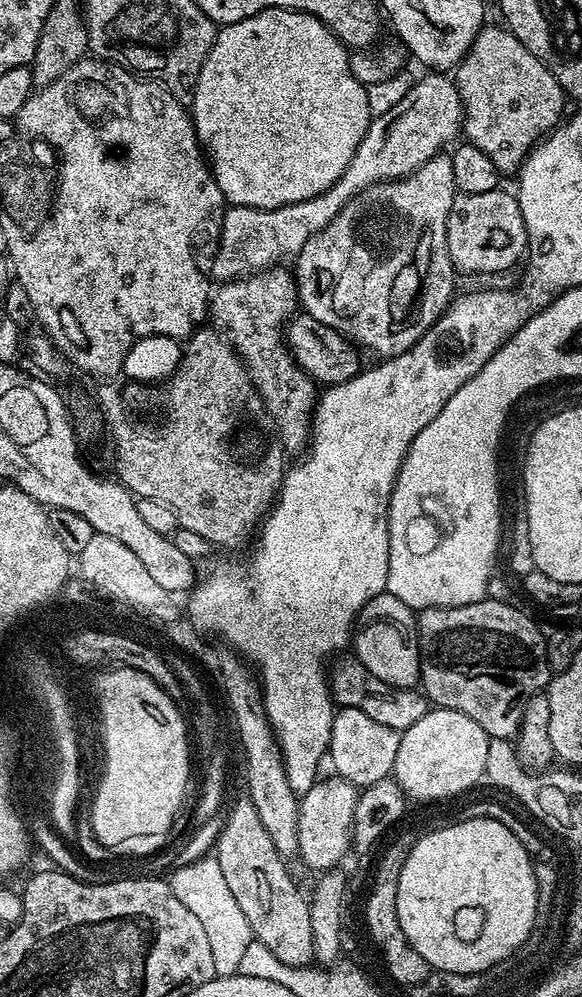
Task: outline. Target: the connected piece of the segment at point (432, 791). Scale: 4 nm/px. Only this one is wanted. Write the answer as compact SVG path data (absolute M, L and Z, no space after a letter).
M433 707L414 726L410 726L406 731L400 733L400 745L398 746L398 758L394 762L392 771L394 779L403 790L405 797L420 802L451 801L452 796L460 796L463 792L468 792L479 780L485 779L486 770L486 750L490 737L474 718L466 718L466 714L458 714L458 710L449 708Z

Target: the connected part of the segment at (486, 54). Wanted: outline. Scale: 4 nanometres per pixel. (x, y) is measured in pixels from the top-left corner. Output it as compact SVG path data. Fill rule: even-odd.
M499 23L491 24L481 28L474 38L470 50L454 69L454 79L464 107L462 132L467 143L478 146L478 150L482 150L482 154L486 154L486 158L494 162L501 174L508 174L515 173L529 152L561 123L566 93L552 71L537 56L530 54L526 46L522 46L513 32Z

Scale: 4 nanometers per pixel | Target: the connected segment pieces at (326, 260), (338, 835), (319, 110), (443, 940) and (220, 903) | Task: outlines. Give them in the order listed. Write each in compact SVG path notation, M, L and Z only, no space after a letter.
M448 154L430 158L430 162L426 162L421 168L414 170L401 180L384 180L380 184L375 184L359 192L354 199L346 202L346 206L342 206L342 210L333 218L330 226L326 226L321 232L309 238L299 256L295 257L294 275L298 300L303 311L316 321L322 322L323 325L338 330L359 347L366 350L368 348L378 354L381 359L388 359L408 350L448 308L455 293L454 278L456 278L456 271L450 258L449 248L446 246L446 222L449 221L450 206L456 201L457 195L454 166L452 165L452 157Z
M329 775L329 780L317 779L309 792L299 797L300 817L297 819L297 853L308 868L335 868L352 844L352 822L358 789L341 776Z
M267 8L250 18L242 18L242 22L223 25L216 33L216 41L204 55L200 70L196 74L190 103L192 125L196 127L196 137L200 139L200 147L211 169L212 176L218 182L218 190L225 201L232 206L246 206L247 208L281 208L290 206L294 202L306 202L310 198L320 196L350 166L350 158L354 158L354 150L362 142L368 127L372 125L373 113L368 105L368 90L365 85L354 78L350 70L348 57L349 49L336 37L327 26L316 16L305 12L295 12L289 8Z
M470 818L468 821L460 821L445 828L439 828L422 837L410 850L410 854L402 866L402 874L398 878L398 902L396 905L402 934L406 934L410 946L414 946L414 950L418 950L418 954L422 954L422 958L426 958L429 969L450 971L453 974L488 974L495 964L502 963L507 956L509 958L516 956L536 925L539 890L536 889L536 870L533 857L502 822L494 821L492 818Z
M215 855L203 856L200 860L190 862L186 866L176 868L171 873L172 892L198 918L202 930L206 930L206 939L210 941L210 955L214 957L214 970L217 976L234 976L238 973L238 965L246 951L246 946L254 939L250 922L246 922L246 914L242 914L242 906L238 906L238 898L230 894L230 885L222 875L222 866L218 866Z

